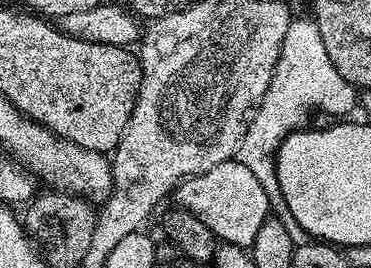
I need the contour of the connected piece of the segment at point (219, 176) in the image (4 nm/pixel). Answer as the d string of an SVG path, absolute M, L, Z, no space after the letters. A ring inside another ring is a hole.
M236 158L215 165L215 169L207 169L207 173L184 179L175 189L176 195L176 206L195 213L218 241L246 249L252 246L255 235L271 215L269 198L263 185L259 185L259 177Z

